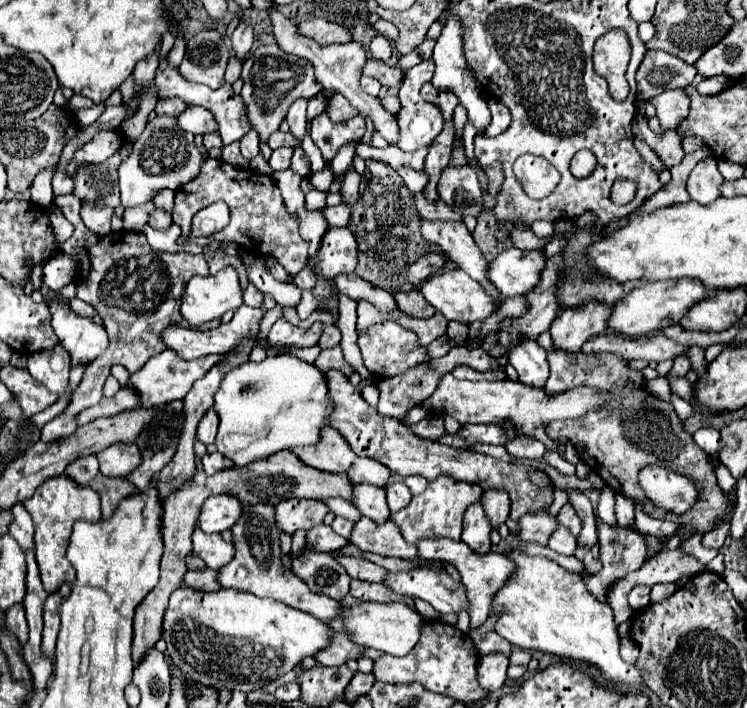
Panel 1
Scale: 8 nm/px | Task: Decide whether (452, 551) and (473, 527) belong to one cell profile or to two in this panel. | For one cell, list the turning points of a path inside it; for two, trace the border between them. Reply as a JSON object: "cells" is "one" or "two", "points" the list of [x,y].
{"cells":"two","points":[[461,541],[464,542],[465,545],[468,545],[472,550],[477,551],[477,553],[485,553],[487,551],[492,551]]}

